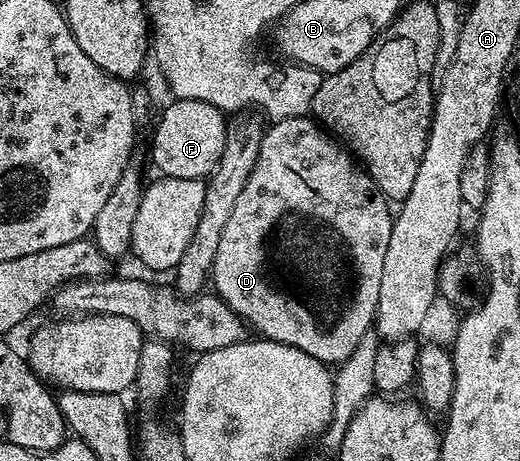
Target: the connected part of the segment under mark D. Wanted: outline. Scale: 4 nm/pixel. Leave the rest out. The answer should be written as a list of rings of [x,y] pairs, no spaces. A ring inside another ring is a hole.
[[[310,116],[281,119],[263,134],[261,151],[257,151],[257,163],[249,175],[249,183],[245,183],[241,196],[237,198],[233,215],[229,215],[229,223],[225,223],[225,232],[221,235],[211,268],[210,284],[217,296],[243,320],[244,325],[259,332],[256,334],[262,340],[287,344],[305,351],[328,367],[338,367],[353,355],[353,351],[357,351],[361,335],[365,335],[365,331],[372,329],[375,324],[375,312],[381,295],[381,271],[385,268],[385,250],[389,248],[392,220],[393,209],[383,192],[373,183],[366,168],[360,167],[356,158],[334,136],[324,132]]]

